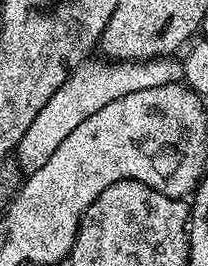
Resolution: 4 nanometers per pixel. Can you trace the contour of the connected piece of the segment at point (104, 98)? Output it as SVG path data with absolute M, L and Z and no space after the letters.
M177 58L143 59L141 61L101 61L81 63L70 72L69 77L52 93L48 105L36 113L36 121L28 125L28 133L20 137L16 148L16 160L23 172L29 173L40 169L40 165L48 162L48 157L60 149L64 137L92 117L92 113L100 113L104 105L112 101L120 101L120 97L128 97L128 93L140 93L140 89L156 89L160 85L177 83L182 79L182 64Z

